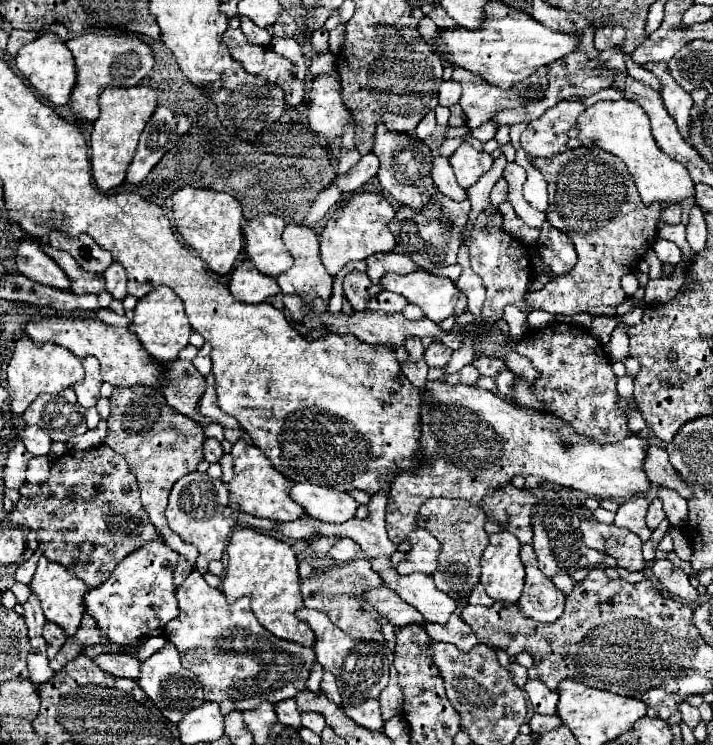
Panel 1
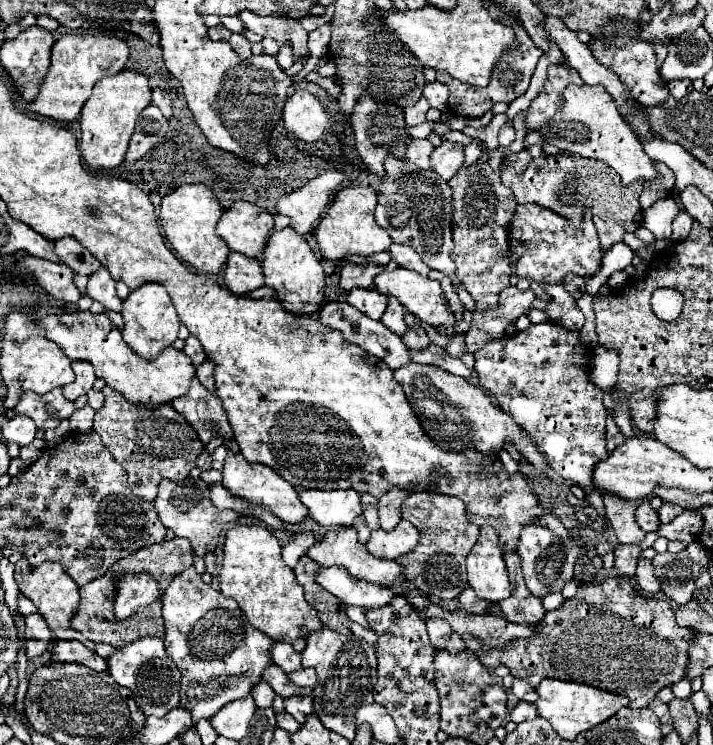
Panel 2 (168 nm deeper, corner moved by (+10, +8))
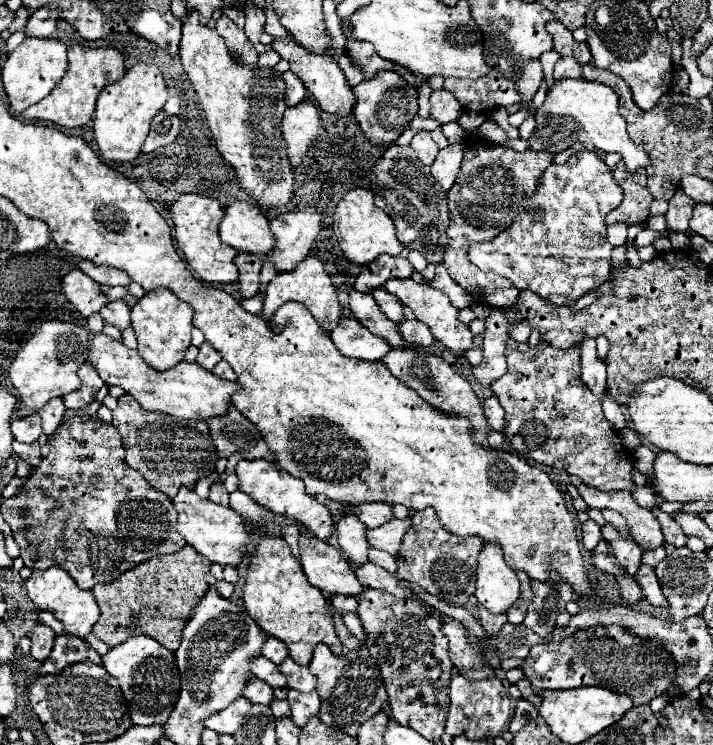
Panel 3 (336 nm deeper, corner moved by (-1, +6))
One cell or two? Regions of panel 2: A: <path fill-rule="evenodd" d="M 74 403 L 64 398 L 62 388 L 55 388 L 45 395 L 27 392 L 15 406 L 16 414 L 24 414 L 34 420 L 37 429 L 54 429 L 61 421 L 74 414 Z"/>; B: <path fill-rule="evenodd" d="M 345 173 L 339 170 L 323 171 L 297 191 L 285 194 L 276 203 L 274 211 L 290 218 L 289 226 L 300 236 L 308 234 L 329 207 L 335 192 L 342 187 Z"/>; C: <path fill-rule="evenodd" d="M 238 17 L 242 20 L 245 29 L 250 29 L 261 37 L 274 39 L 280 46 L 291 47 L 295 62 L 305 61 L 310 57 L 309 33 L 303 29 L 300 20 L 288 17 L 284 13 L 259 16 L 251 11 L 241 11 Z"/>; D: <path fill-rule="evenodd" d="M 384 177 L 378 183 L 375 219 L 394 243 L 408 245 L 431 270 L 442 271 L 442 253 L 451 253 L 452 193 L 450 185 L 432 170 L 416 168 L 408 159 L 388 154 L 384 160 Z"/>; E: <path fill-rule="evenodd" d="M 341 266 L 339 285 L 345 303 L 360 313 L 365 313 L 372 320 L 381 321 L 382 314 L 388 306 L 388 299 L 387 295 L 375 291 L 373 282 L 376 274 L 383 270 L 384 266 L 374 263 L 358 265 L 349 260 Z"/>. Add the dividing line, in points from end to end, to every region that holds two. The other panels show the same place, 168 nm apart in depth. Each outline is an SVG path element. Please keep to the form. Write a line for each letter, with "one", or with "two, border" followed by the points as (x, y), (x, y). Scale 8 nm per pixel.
A: one
B: one
C: one
D: one
E: two, border (374, 288), (354, 287), (343, 298)

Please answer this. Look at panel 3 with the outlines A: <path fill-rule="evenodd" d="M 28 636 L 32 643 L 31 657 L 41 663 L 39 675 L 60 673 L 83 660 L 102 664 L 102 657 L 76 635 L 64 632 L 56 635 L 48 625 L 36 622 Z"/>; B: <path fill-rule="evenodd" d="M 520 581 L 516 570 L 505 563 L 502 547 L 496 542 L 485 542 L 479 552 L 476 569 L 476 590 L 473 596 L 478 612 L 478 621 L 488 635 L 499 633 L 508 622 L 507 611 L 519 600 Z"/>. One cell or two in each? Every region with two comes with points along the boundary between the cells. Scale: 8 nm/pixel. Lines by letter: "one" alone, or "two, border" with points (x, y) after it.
A: two, border (56, 635), (50, 652), (41, 663)
B: two, border (475, 601), (477, 600), (491, 612), (505, 612)

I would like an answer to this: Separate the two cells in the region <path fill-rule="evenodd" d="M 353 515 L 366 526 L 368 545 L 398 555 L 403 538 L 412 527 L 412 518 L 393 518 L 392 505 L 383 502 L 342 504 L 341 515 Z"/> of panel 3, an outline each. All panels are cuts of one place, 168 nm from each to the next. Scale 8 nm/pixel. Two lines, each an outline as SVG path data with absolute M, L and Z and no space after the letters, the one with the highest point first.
M383 502L342 504L341 515L353 515L365 524L366 530L376 529L393 519L392 505Z
M393 518L383 526L366 530L368 545L386 551L390 555L398 555L403 544L403 538L412 527L412 518Z

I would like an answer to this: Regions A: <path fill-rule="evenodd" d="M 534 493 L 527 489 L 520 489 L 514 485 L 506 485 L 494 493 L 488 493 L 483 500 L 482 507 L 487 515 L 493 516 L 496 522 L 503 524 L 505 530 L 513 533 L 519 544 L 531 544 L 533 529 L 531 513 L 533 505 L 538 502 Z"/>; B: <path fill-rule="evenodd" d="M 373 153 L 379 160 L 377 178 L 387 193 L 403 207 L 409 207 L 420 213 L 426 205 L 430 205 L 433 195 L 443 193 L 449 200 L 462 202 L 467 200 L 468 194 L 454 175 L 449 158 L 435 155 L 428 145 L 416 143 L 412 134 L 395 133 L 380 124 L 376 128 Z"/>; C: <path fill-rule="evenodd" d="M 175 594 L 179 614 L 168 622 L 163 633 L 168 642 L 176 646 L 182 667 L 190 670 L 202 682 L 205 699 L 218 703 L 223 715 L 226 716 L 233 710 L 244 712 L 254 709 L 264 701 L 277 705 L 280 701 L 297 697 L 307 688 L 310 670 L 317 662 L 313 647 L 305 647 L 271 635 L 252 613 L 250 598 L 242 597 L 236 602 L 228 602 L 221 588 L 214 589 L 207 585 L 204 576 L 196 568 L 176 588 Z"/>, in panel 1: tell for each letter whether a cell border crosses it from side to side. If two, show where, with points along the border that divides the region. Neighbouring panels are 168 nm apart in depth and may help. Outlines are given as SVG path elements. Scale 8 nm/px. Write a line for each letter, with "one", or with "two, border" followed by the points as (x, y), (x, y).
A: one
B: two, border (434, 154), (430, 162), (430, 175), (433, 185), (439, 192)
C: one

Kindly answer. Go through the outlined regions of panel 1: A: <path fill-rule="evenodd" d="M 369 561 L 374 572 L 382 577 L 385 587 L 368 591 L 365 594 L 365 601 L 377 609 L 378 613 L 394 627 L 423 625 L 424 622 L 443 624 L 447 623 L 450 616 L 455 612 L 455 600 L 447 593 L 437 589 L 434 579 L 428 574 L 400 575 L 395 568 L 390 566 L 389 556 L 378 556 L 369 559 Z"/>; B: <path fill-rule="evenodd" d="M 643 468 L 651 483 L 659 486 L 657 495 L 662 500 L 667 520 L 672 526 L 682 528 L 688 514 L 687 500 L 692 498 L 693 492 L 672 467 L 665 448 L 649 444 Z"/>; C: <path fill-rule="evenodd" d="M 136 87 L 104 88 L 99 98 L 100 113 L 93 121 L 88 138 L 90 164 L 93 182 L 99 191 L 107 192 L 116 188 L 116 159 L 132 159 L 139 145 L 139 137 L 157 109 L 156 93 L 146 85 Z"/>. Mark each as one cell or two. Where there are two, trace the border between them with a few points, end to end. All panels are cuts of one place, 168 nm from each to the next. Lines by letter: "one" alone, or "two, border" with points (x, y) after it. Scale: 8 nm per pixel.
A: two, border (385, 587), (391, 588), (409, 602), (425, 621)
B: two, border (659, 488), (672, 488), (686, 500)
C: one

